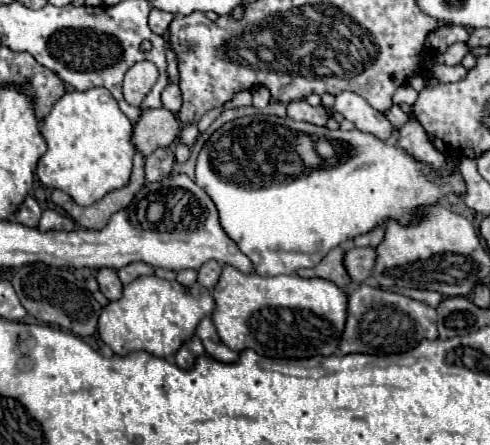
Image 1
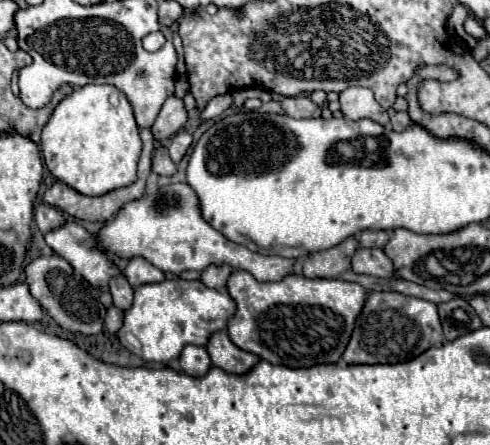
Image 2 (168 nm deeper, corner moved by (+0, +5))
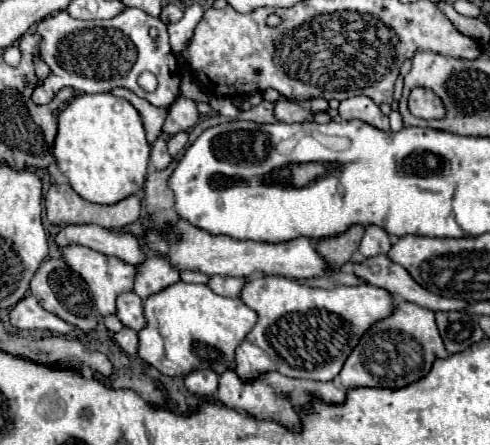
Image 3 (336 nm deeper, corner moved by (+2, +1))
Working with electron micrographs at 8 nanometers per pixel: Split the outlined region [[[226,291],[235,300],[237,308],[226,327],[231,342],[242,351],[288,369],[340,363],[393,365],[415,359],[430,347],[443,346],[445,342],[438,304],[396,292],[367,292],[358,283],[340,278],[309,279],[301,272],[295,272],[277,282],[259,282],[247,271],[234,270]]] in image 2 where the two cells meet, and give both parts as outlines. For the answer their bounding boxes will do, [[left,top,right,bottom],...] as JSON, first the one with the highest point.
[[226,270,368,369],[341,292,444,365]]

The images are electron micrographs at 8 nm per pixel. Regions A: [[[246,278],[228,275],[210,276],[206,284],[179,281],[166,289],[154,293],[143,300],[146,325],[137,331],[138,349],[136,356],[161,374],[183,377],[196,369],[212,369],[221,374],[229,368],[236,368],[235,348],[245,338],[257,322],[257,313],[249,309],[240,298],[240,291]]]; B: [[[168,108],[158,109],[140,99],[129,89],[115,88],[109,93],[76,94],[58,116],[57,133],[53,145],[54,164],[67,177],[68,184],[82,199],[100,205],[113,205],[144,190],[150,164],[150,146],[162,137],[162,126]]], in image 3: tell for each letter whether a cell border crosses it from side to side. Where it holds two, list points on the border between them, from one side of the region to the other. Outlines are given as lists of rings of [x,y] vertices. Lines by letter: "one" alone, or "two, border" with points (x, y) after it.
A: two, border (205, 284), (216, 294), (239, 296)
B: two, border (109, 92), (124, 98), (136, 110), (144, 129), (146, 141), (150, 145)

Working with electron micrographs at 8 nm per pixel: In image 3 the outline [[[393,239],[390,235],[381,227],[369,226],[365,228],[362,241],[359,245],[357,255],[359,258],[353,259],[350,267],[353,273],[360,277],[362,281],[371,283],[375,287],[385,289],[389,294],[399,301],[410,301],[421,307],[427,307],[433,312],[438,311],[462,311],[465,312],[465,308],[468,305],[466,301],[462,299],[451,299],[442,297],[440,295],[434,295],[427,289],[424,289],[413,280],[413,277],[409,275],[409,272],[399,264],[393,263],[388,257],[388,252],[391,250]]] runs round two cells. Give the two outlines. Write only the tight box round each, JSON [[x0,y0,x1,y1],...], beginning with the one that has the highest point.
[[357,226,393,259],[350,254,468,312]]

